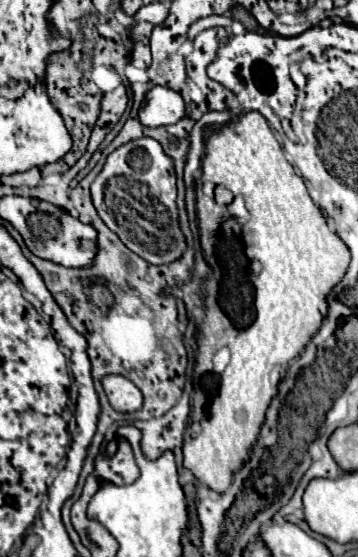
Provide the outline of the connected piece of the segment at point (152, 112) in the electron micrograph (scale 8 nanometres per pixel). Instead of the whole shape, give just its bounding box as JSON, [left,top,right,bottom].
[140,86,186,128]

